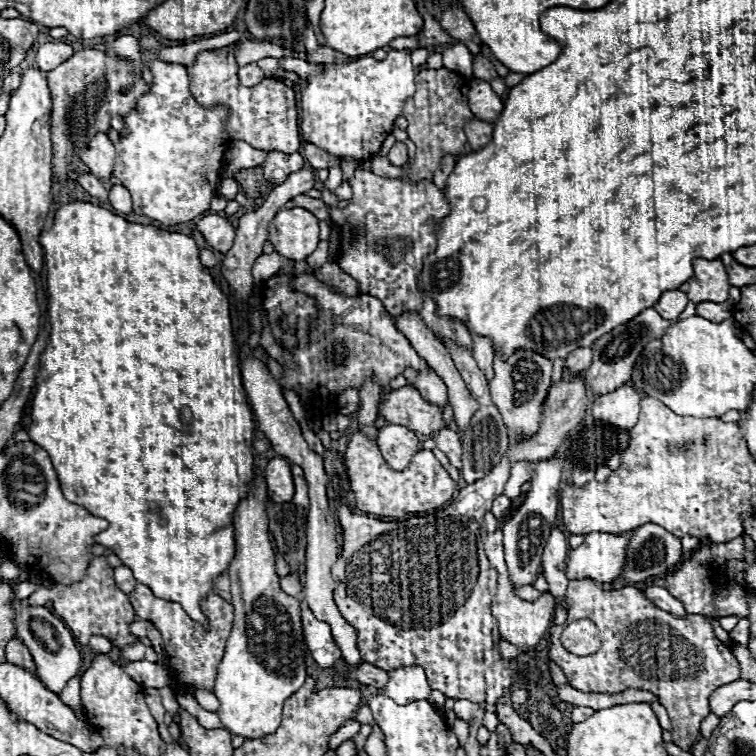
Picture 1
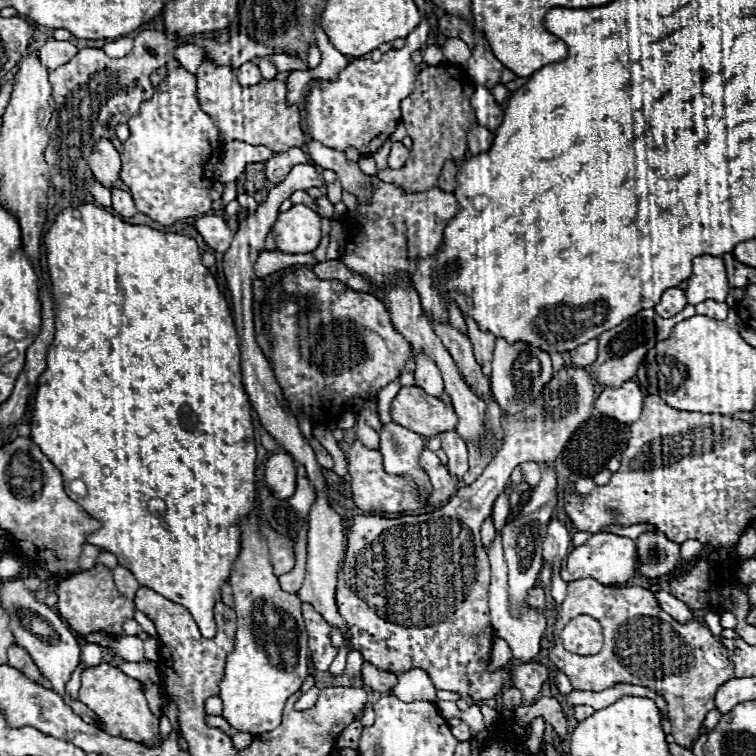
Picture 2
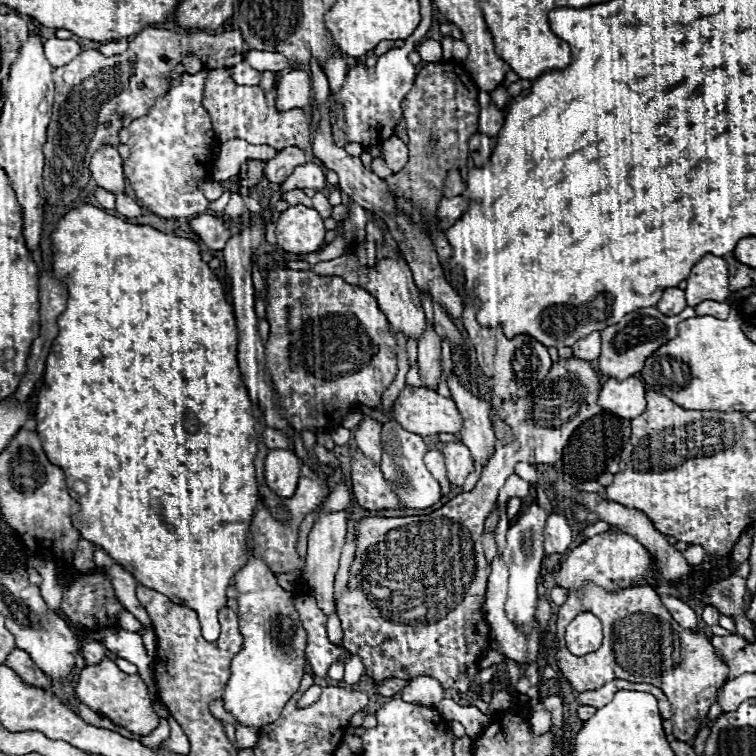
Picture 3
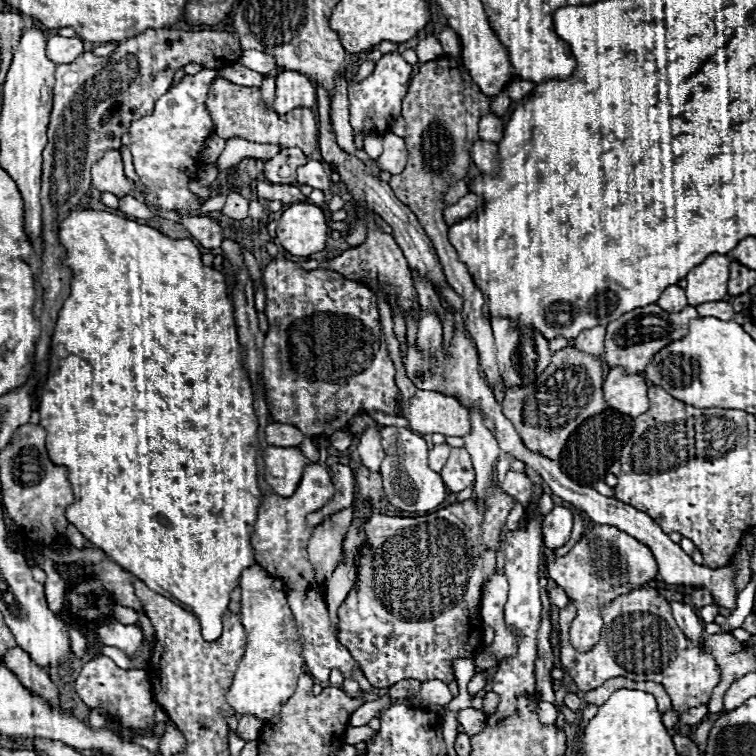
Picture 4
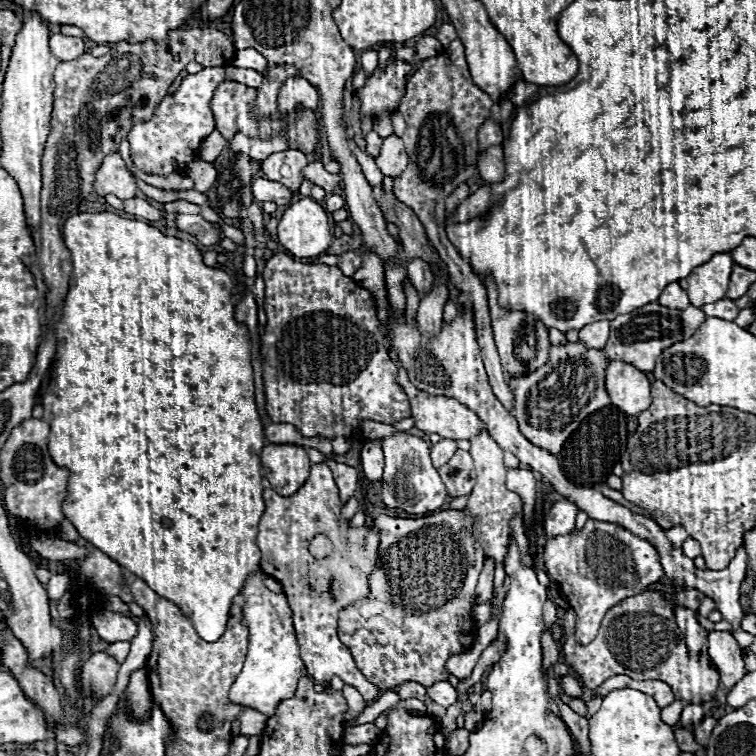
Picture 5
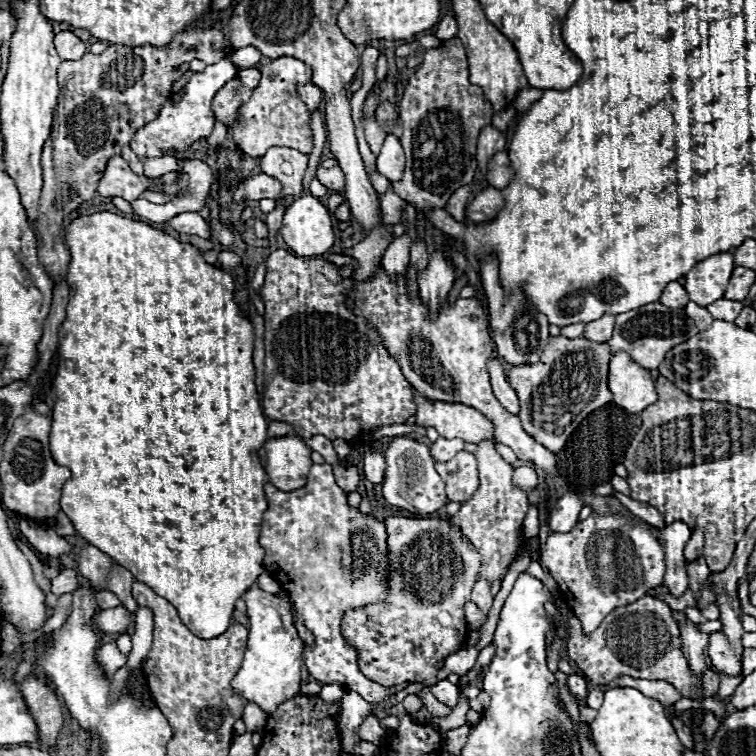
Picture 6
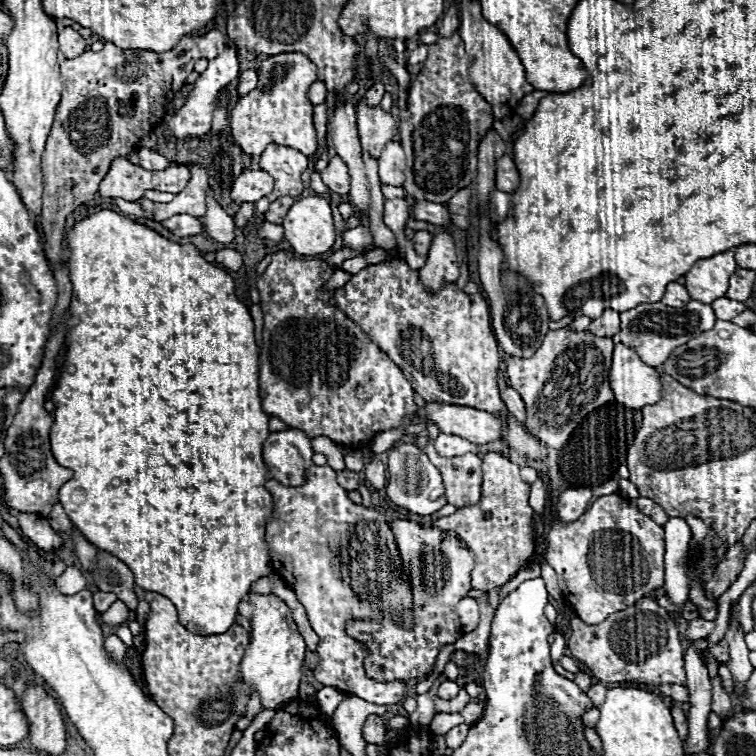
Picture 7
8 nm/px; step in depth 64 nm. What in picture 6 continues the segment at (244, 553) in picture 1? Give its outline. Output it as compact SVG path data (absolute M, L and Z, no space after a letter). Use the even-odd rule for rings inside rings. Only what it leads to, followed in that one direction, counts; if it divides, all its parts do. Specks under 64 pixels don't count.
M252 586L244 594L250 620L248 648L244 652L242 666L232 680L232 690L236 690L244 700L256 702L264 712L274 712L286 698L294 698L300 688L300 668L304 642L296 634L290 604L274 594Z

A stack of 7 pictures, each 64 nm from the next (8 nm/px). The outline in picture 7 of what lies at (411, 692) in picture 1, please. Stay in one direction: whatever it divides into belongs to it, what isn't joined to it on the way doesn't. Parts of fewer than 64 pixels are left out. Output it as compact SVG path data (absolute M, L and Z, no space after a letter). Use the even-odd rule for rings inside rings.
M446 680L446 682L442 682L442 684L438 686L438 698L450 700L450 698L454 698L454 696L458 694L458 690L460 690L460 686L458 686L456 682L452 682L452 680Z

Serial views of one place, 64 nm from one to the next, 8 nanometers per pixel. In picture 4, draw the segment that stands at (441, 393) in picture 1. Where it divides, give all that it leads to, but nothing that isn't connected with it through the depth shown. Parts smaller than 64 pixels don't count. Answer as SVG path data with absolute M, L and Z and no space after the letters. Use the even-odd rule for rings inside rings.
M420 310L418 320L418 346L424 352L436 352L442 344L442 322L436 312Z

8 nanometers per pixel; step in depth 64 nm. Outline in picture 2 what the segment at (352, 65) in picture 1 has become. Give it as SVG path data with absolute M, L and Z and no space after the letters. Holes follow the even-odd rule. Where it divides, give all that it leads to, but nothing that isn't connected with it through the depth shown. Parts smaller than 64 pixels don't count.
M422 12L422 22L406 36L404 48L388 50L380 62L354 60L340 72L336 82L322 80L322 84L314 84L306 98L306 120L312 140L320 140L334 150L354 146L364 156L374 154L400 124L400 102L414 92L418 70L410 56L426 44L428 32L430 24ZM268 54L262 58L254 58L254 64L260 64L262 60L270 60L278 68L278 72L282 72L282 70L308 70L306 62L302 62L300 58L288 56L288 54Z

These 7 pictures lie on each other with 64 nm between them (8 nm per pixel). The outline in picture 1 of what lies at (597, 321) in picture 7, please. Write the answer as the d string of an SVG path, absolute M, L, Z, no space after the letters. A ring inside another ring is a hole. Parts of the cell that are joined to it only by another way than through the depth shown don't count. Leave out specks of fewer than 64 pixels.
M586 346L586 348L578 348L570 352L564 360L564 366L570 372L584 372L586 366L590 366L590 362L592 362L592 346Z

